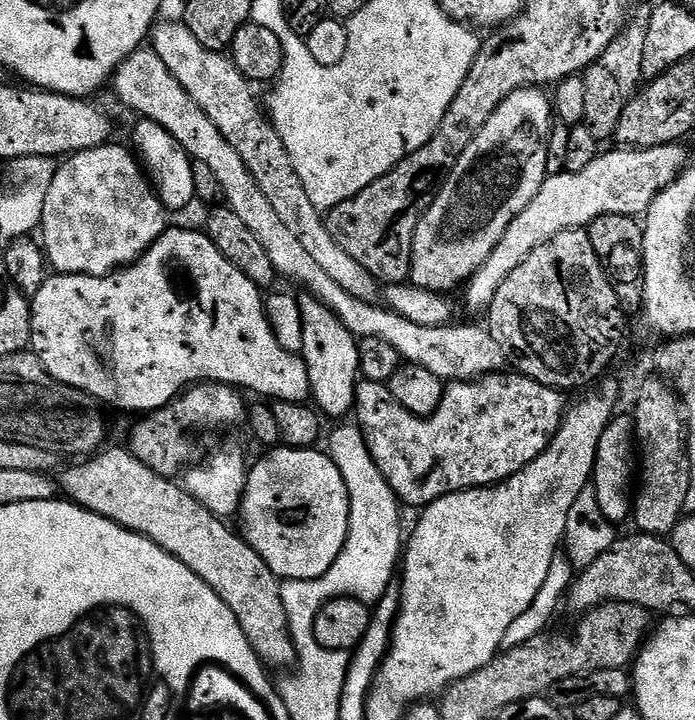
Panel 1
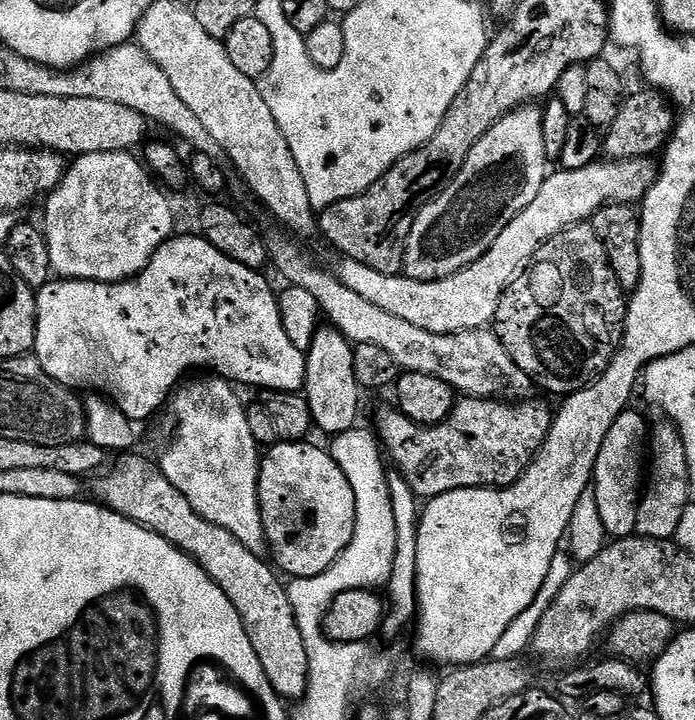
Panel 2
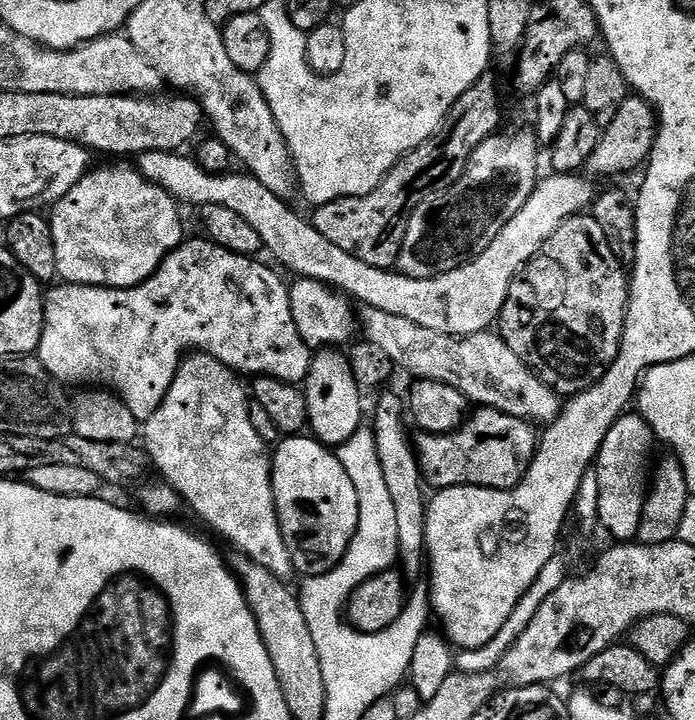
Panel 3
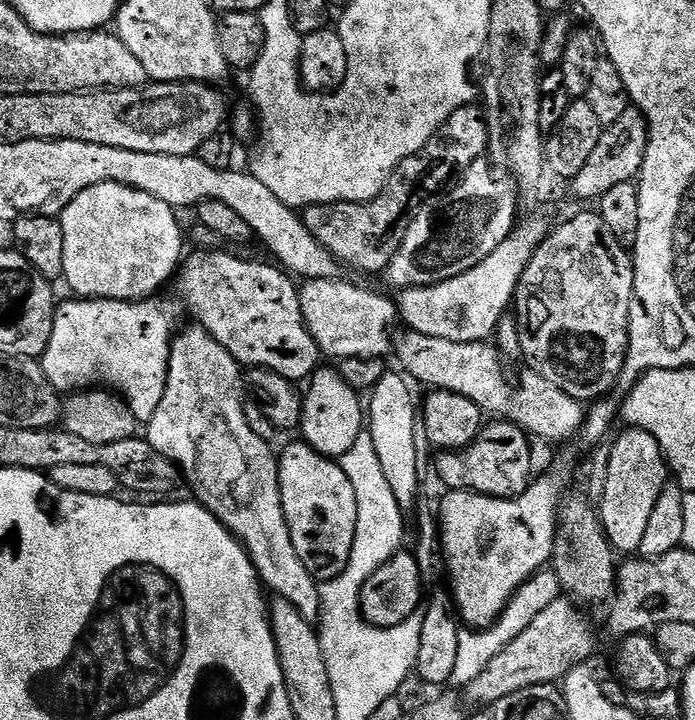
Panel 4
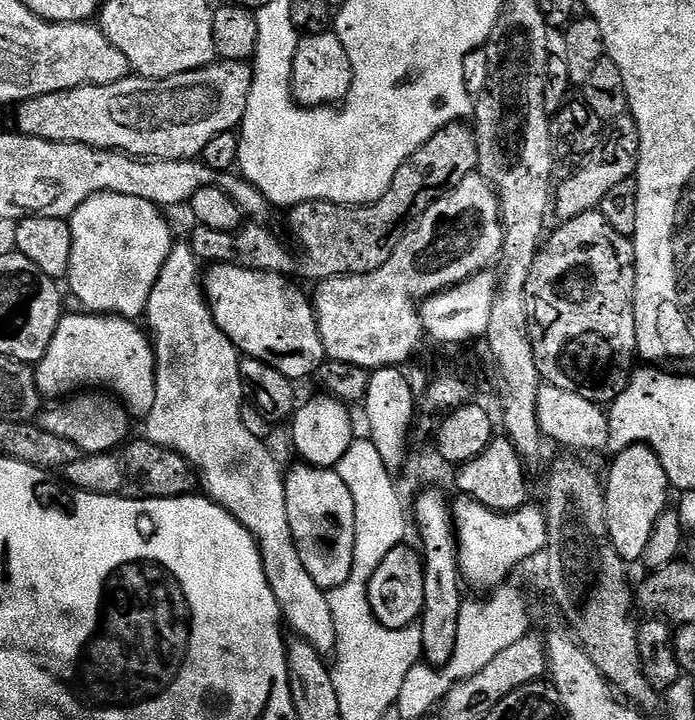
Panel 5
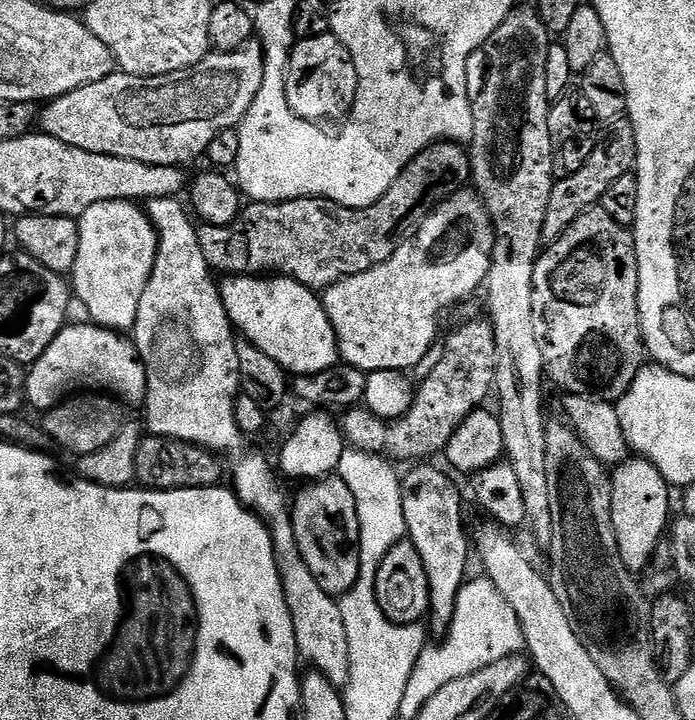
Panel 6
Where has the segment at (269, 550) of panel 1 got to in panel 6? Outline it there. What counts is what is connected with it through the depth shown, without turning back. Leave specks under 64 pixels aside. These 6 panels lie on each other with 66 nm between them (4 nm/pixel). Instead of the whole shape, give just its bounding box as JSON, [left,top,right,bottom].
[290,474,360,597]

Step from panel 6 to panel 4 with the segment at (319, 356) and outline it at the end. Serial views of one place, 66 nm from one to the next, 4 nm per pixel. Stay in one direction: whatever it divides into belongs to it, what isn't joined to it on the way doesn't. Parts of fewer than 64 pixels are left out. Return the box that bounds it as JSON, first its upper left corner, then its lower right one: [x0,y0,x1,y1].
[174,251,318,382]

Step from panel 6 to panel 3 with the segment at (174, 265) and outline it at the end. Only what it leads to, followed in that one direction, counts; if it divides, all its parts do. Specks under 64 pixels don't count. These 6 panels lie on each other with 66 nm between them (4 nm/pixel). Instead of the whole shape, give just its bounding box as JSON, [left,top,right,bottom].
[142,354,293,578]

